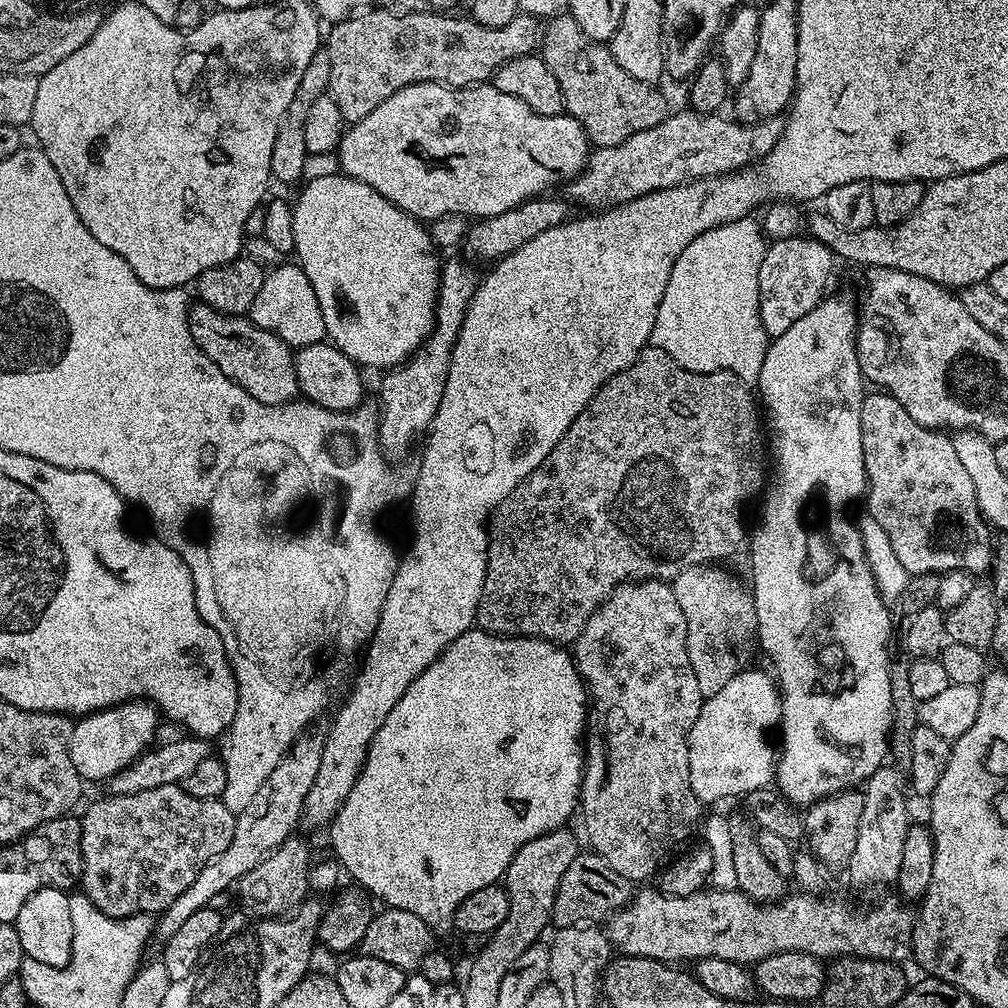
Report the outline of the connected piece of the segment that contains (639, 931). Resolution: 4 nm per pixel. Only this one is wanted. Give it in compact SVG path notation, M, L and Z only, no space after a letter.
M659 890L637 891L632 899L611 917L606 933L611 946L624 956L641 956L651 960L677 962L676 960L705 960L713 956L729 960L731 964L755 966L767 956L779 952L801 952L817 958L841 956L865 956L871 960L907 961L912 954L912 926L914 912L899 899L884 900L869 912L859 912L840 900L823 900L823 895L785 895L774 904L758 904L739 890L713 891L712 900L707 891L701 890L689 896L670 896Z

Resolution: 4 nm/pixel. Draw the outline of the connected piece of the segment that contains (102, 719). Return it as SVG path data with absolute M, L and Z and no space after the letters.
M137 698L79 717L72 726L70 762L74 762L74 770L78 770L81 781L107 782L135 762L156 736L156 716L158 709L155 704Z

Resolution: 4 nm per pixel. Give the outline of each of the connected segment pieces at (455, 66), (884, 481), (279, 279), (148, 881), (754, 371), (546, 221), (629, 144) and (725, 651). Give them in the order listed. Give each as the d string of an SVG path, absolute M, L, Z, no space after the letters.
M364 10L359 14L349 16L346 20L335 21L331 25L332 33L329 36L327 33L326 36L326 51L330 58L330 82L328 83L327 95L332 96L338 105L338 110L342 110L344 121L348 124L357 124L359 120L366 118L366 114L370 114L370 110L374 110L374 106L386 102L386 98L390 98L390 94L394 94L411 84L446 84L450 88L470 88L473 84L491 81L492 75L506 62L510 62L514 58L533 55L542 40L541 21L537 17L527 14L510 18L510 22L506 22L506 26L482 26L477 20L471 18L459 20L458 17L452 15L456 14L445 14L444 12L405 12L401 14L396 10Z
M872 390L865 395L862 402L862 454L864 455L864 474L866 477L866 501L868 500L867 515L874 522L878 522L878 526L882 526L886 538L890 540L890 547L894 550L894 558L898 558L898 562L902 562L902 566L906 566L909 577L916 578L916 576L928 575L931 577L933 574L949 572L950 570L981 574L980 572L987 573L991 569L994 534L988 521L980 512L980 507L974 494L974 482L970 482L966 469L962 467L958 453L955 452L952 445L951 435L914 422L914 418L910 418L910 414L906 414L906 410L902 410L902 402L898 402L883 390Z
M284 262L265 273L262 289L258 290L258 295L251 304L248 317L258 327L270 330L296 350L319 344L327 337L325 319L322 318L314 286L311 285L305 272L295 263Z
M178 784L154 786L154 790L142 790L138 794L126 794L125 796L108 794L105 797L105 800L94 801L85 810L84 816L81 815L79 817L79 822L82 826L82 874L80 875L79 883L81 885L84 884L84 888L82 888L83 895L88 896L90 902L94 902L94 906L98 906L98 910L102 910L102 914L107 916L123 918L163 912L165 908L172 905L174 898L178 898L178 894L182 894L182 890L186 890L186 886L190 886L190 882L194 882L194 878L198 878L200 871L212 859L218 854L222 854L222 850L226 850L226 846L230 846L230 838L234 838L237 813L229 810L224 805L223 799L207 800L206 798L194 798L194 794L186 794L184 787Z
M745 218L726 222L714 230L706 230L706 234L698 234L698 238L694 238L694 242L690 242L690 246L686 246L686 250L682 250L682 254L678 254L678 262L674 262L674 266L670 270L670 278L666 282L666 294L662 294L662 302L658 306L658 318L654 318L654 330L650 341L651 347L660 348L666 354L670 354L670 358L674 358L674 362L678 362L678 366L682 366L686 370L691 372L732 372L743 384L749 386L756 386L760 383L762 362L766 358L766 350L770 343L770 337L766 334L760 318L760 291L758 290L758 270L762 270L766 238L762 233L761 225L757 221L755 224L754 221L755 219Z
M541 194L497 216L477 219L464 235L462 249L464 248L465 254L472 260L488 260L487 262L501 260L514 250L526 246L526 242L530 242L530 238L538 238L538 234L542 234L554 226L567 224L570 219L568 208L570 209L570 204L567 199L558 200L552 197L552 194Z
M691 110L673 111L665 120L658 122L658 126L650 130L638 130L638 134L630 134L630 138L626 138L626 142L618 146L596 148L589 155L584 169L567 181L567 199L573 205L581 204L584 210L607 210L634 198L642 198L654 190L666 190L685 184L688 180L705 180L707 176L724 176L727 172L738 172L770 154L784 130L784 120L780 116L769 116L767 120L753 125L741 124L732 118L723 120L722 117L720 114L701 114Z
M695 564L682 574L678 574L670 581L674 590L674 598L678 598L678 606L682 606L682 614L688 623L688 653L690 654L690 666L694 666L694 678L698 678L698 690L701 697L707 698L718 694L730 678L734 678L741 671L740 647L747 642L748 636L753 635L756 622L756 611L752 605L752 597L749 589L744 588L728 572L723 572L723 567L712 564Z

